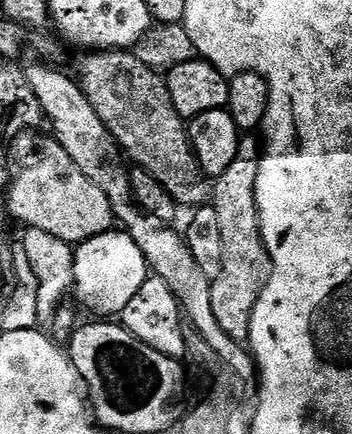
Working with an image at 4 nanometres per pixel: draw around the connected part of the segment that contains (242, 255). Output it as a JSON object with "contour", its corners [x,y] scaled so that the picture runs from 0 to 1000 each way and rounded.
{"contour":[[[685,318],[670,366],[653,371],[642,399],[611,406],[597,440],[597,472],[619,491],[619,528],[631,537],[636,608],[631,631],[602,645],[599,710],[628,758],[653,779],[693,786],[716,760],[722,703],[773,631],[773,594],[739,535],[739,475],[727,461],[727,410],[739,387],[744,329],[736,318]]]}

